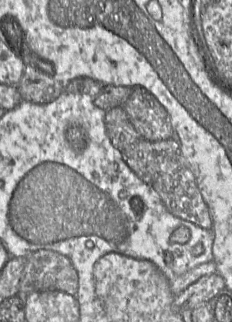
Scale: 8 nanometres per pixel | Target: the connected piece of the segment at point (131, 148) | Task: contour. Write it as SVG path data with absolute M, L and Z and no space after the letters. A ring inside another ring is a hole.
M123 106L106 111L105 126L111 143L121 153L126 164L142 181L157 192L166 208L174 216L206 230L213 230L213 220L209 208L175 139L146 140L136 131Z

